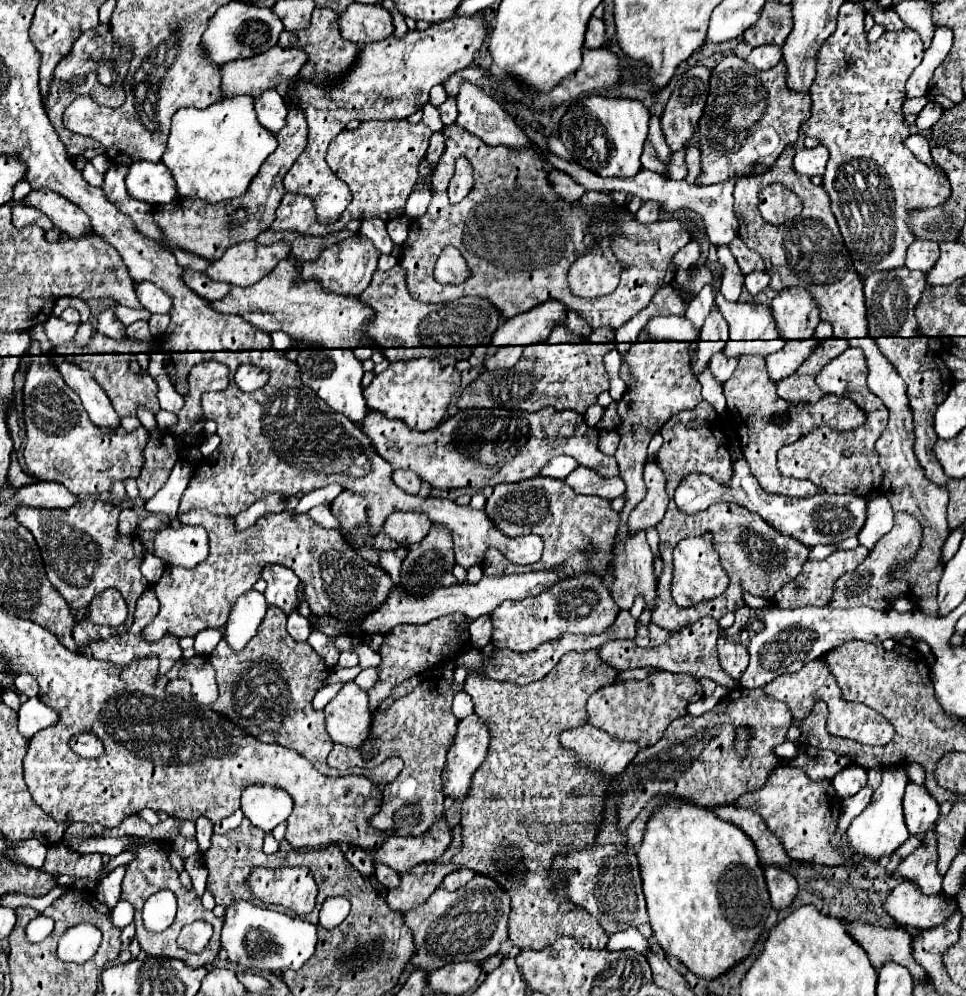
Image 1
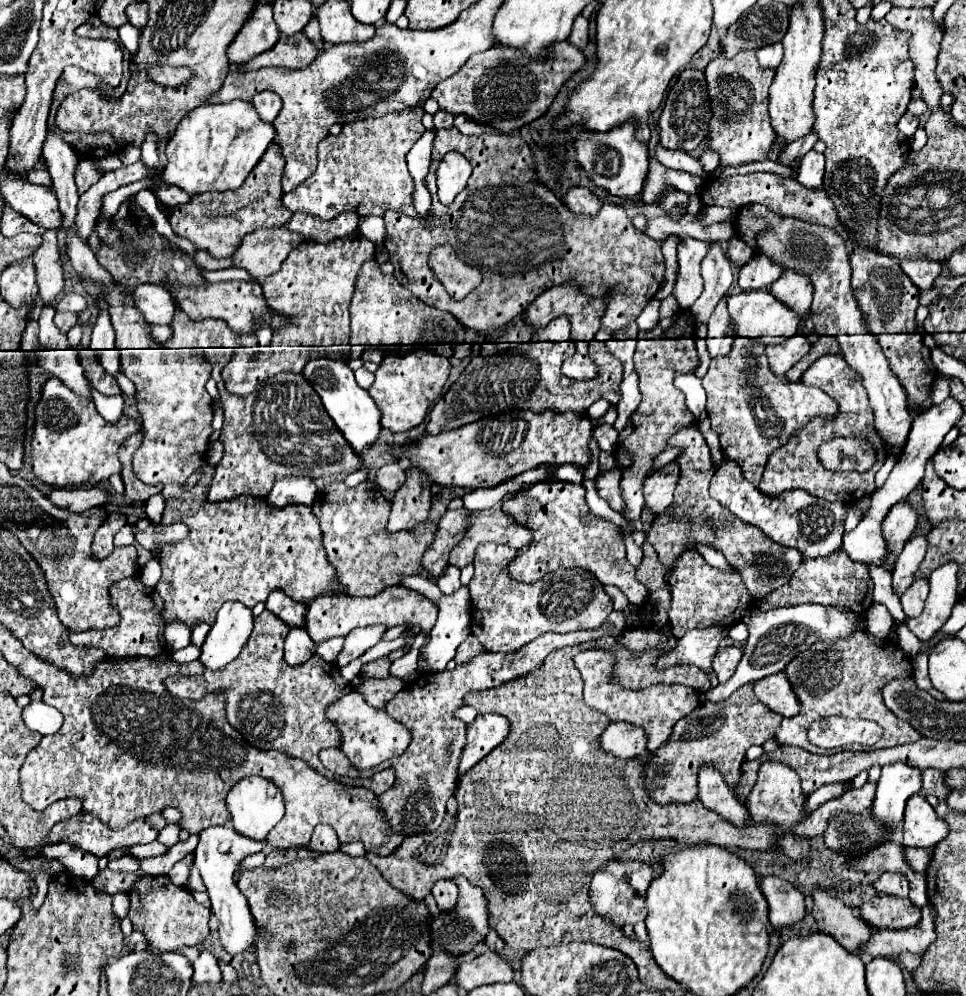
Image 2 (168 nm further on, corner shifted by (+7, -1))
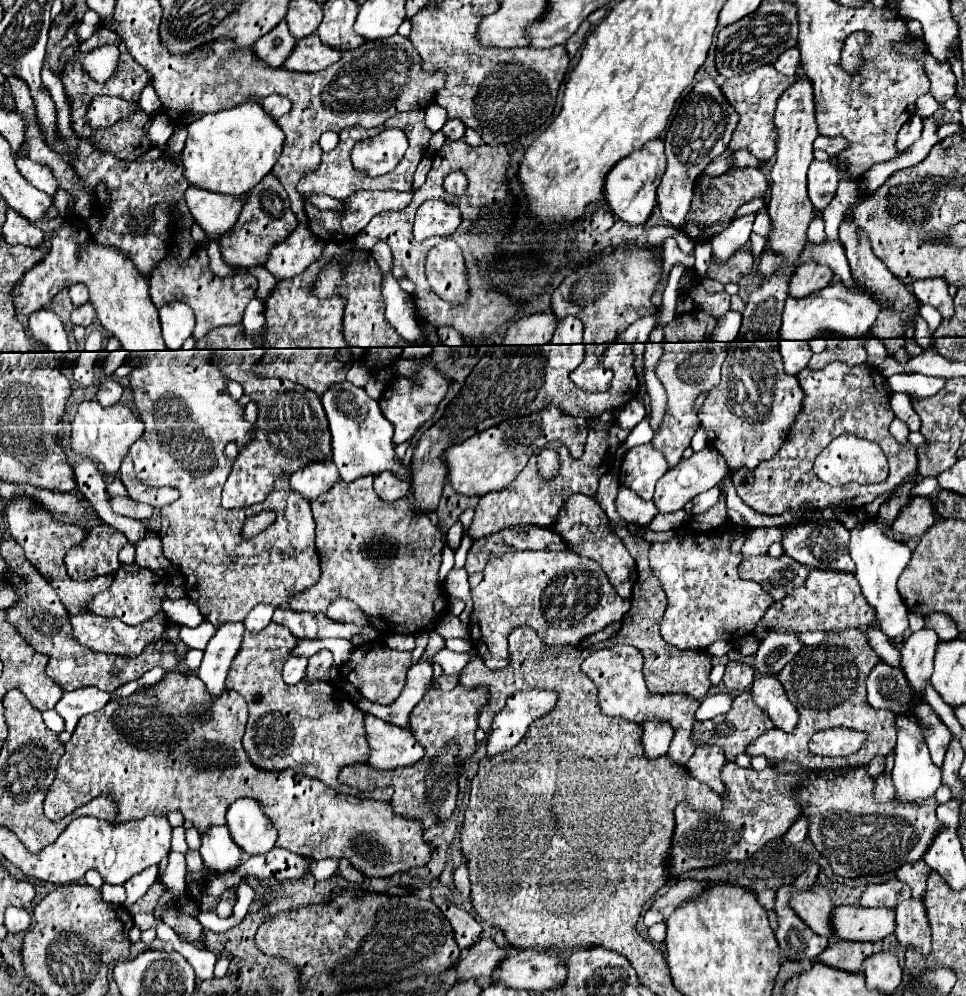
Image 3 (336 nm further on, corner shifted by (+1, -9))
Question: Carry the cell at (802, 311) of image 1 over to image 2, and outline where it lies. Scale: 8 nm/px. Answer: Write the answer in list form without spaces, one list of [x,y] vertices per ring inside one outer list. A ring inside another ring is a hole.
[[[785,270],[773,284],[771,284],[771,294],[787,304],[789,308],[807,314],[813,302],[813,284],[809,276],[801,272],[789,272]]]

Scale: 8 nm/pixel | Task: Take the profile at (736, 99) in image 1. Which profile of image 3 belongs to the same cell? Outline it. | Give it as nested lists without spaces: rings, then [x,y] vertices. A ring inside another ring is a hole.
[[[765,64],[753,72],[733,76],[721,84],[721,92],[727,98],[727,102],[735,108],[739,114],[739,124],[733,132],[733,138],[729,142],[729,150],[749,150],[759,160],[769,160],[775,154],[775,128],[773,128],[773,112],[777,104],[777,96],[783,94],[787,86],[791,86],[797,80],[797,76],[783,76],[775,72],[771,64]]]

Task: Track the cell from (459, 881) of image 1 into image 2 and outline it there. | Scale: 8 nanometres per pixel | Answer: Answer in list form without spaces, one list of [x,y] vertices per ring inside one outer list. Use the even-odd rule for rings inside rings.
[[[439,880],[433,886],[431,894],[437,900],[439,912],[451,912],[457,904],[457,886],[451,880]]]

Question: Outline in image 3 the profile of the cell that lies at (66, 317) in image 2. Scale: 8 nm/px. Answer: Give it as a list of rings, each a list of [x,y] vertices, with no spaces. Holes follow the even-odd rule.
[[[83,304],[83,308],[75,308],[71,312],[71,322],[73,326],[91,326],[95,320],[95,310],[91,304]]]

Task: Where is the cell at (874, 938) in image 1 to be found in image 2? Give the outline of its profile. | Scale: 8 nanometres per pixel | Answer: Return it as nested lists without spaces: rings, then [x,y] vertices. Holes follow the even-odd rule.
[[[813,890],[811,914],[821,932],[833,936],[845,950],[855,952],[857,944],[863,944],[871,936],[871,928],[855,916],[855,912],[841,900],[829,896],[825,890]]]

